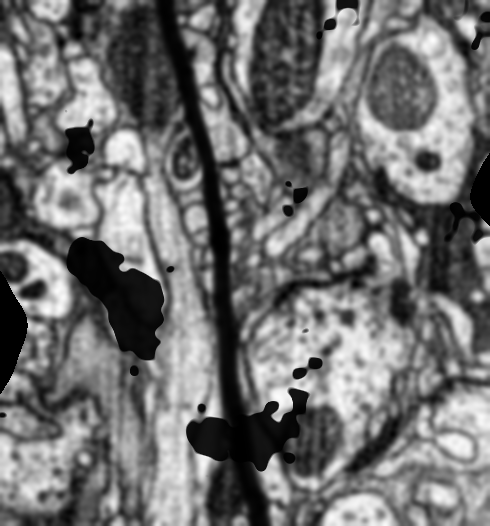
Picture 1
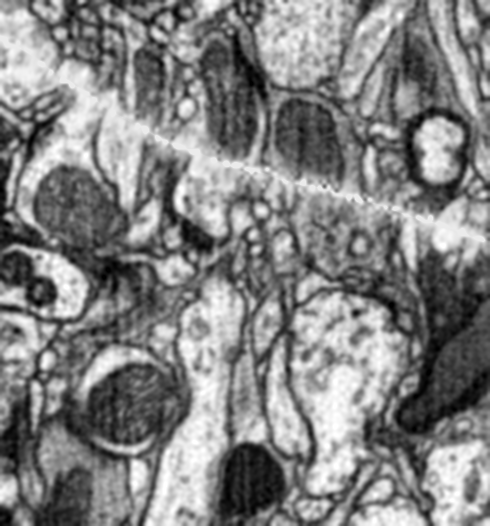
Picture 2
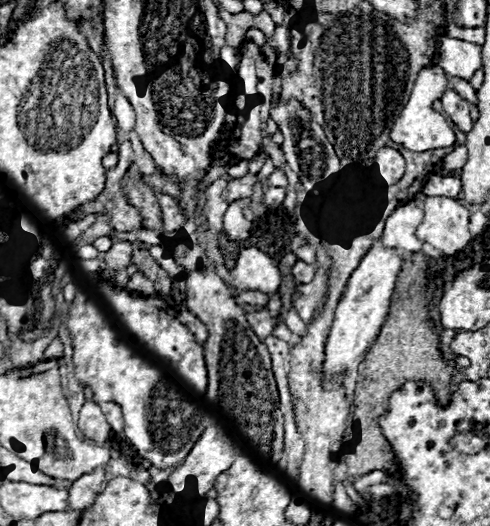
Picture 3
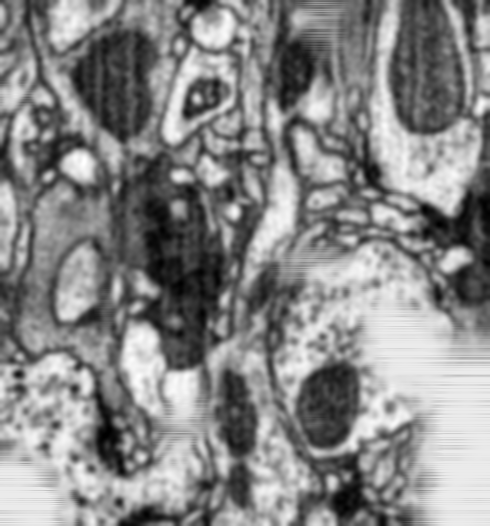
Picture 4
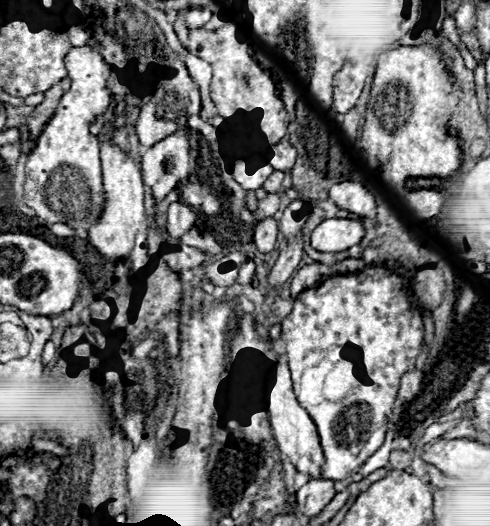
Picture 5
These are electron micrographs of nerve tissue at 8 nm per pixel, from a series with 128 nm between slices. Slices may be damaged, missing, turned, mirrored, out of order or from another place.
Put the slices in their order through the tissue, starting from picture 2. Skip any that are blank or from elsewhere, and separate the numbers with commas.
2, 5, 1, 3, 4

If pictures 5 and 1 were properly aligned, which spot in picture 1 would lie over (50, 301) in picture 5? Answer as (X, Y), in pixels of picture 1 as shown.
(60, 303)

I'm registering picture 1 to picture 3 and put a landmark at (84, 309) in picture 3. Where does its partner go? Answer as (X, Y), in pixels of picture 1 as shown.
(408, 334)

